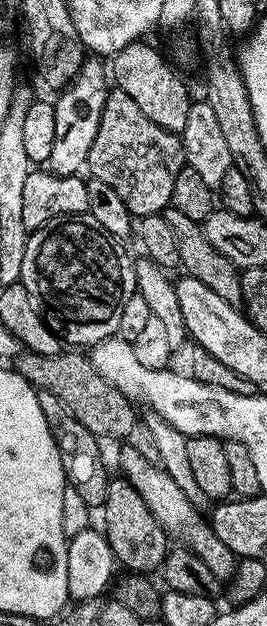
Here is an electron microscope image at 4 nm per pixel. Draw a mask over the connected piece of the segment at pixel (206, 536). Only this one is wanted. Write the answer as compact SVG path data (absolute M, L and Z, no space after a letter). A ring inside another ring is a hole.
M128 446L122 448L120 475L127 482L131 482L131 486L135 486L135 490L139 490L143 502L147 502L147 508L151 510L151 514L155 514L159 526L163 526L170 541L191 550L191 554L195 554L195 558L200 558L204 565L211 570L211 574L215 574L215 578L219 578L222 582L228 582L236 572L239 558L220 538L215 538L213 528L210 527L206 517L197 513L200 512L198 505L191 503L187 494L183 494L183 490L179 490L175 478L171 478L171 474L167 474L164 468L158 464L147 462L147 458L143 458L143 454L139 454L139 450Z

